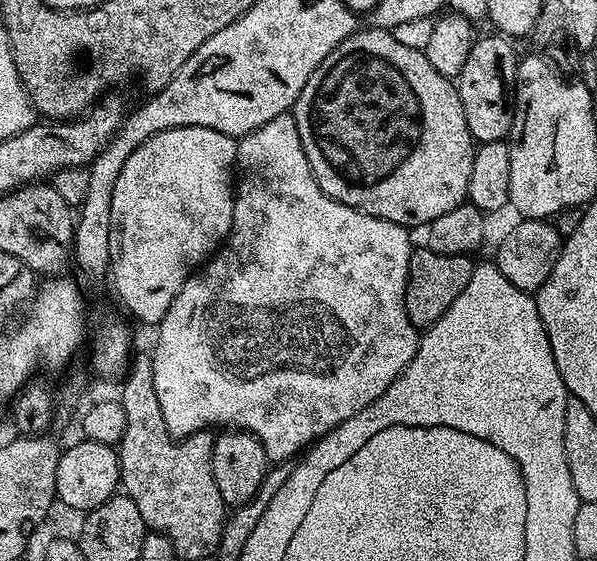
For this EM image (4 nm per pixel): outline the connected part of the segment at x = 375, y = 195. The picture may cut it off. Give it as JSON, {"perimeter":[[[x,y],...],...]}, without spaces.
{"perimeter":[[[365,26],[365,28],[361,27],[357,30],[350,38],[343,40],[321,62],[318,70],[314,70],[314,74],[310,74],[310,82],[306,82],[306,86],[302,86],[302,94],[298,94],[296,99],[294,115],[304,153],[310,162],[310,170],[314,174],[318,186],[322,186],[322,190],[327,196],[346,206],[357,208],[358,211],[371,216],[386,218],[395,224],[427,226],[432,220],[449,213],[450,210],[454,210],[455,207],[467,201],[474,141],[470,134],[470,126],[466,126],[466,110],[462,110],[460,89],[449,77],[438,74],[438,70],[434,70],[434,66],[430,66],[430,62],[424,57],[421,49],[411,48],[398,42],[398,38],[394,38],[394,34],[389,29]]]}

